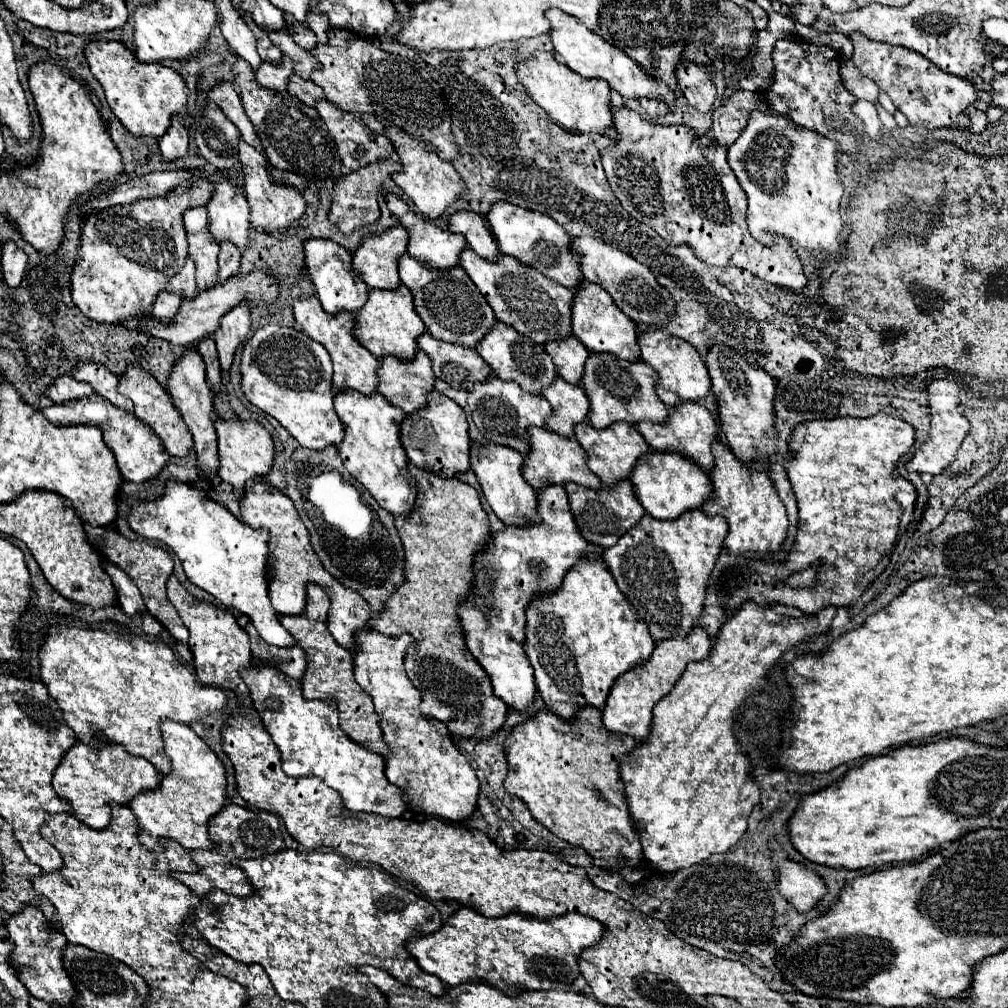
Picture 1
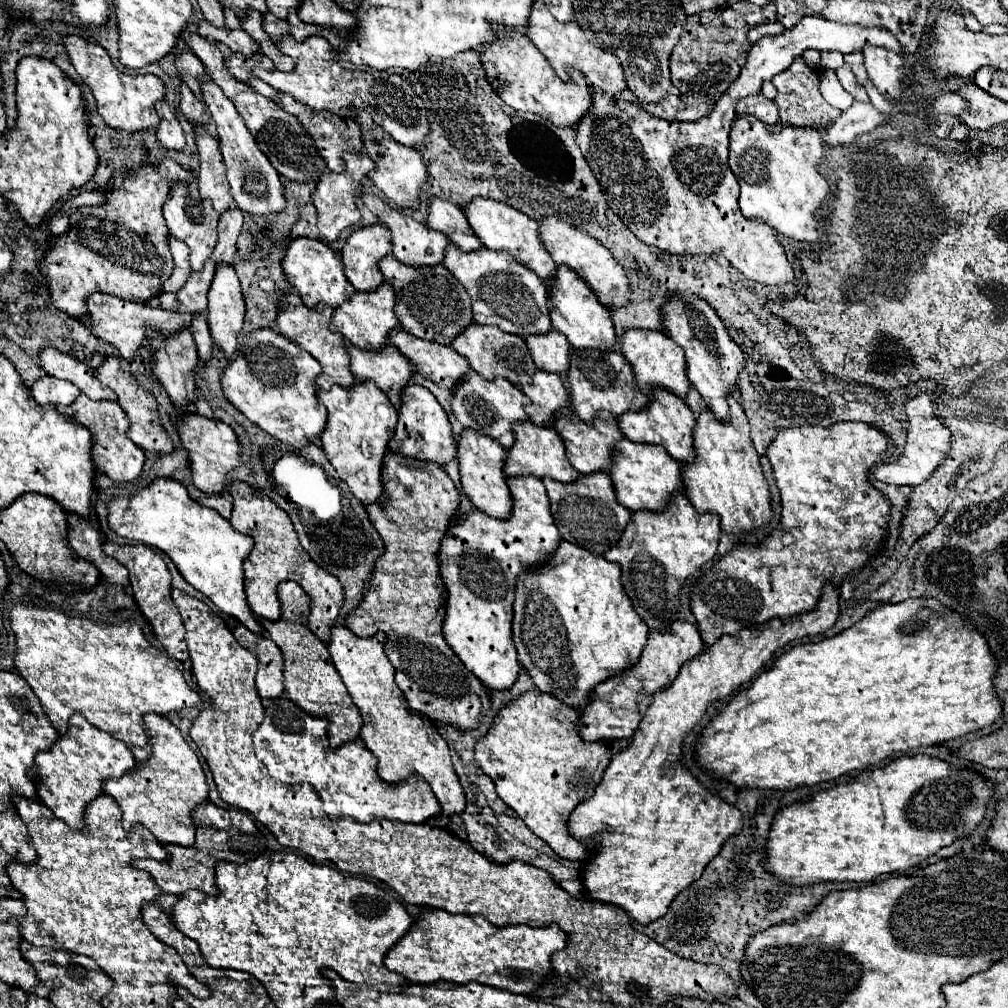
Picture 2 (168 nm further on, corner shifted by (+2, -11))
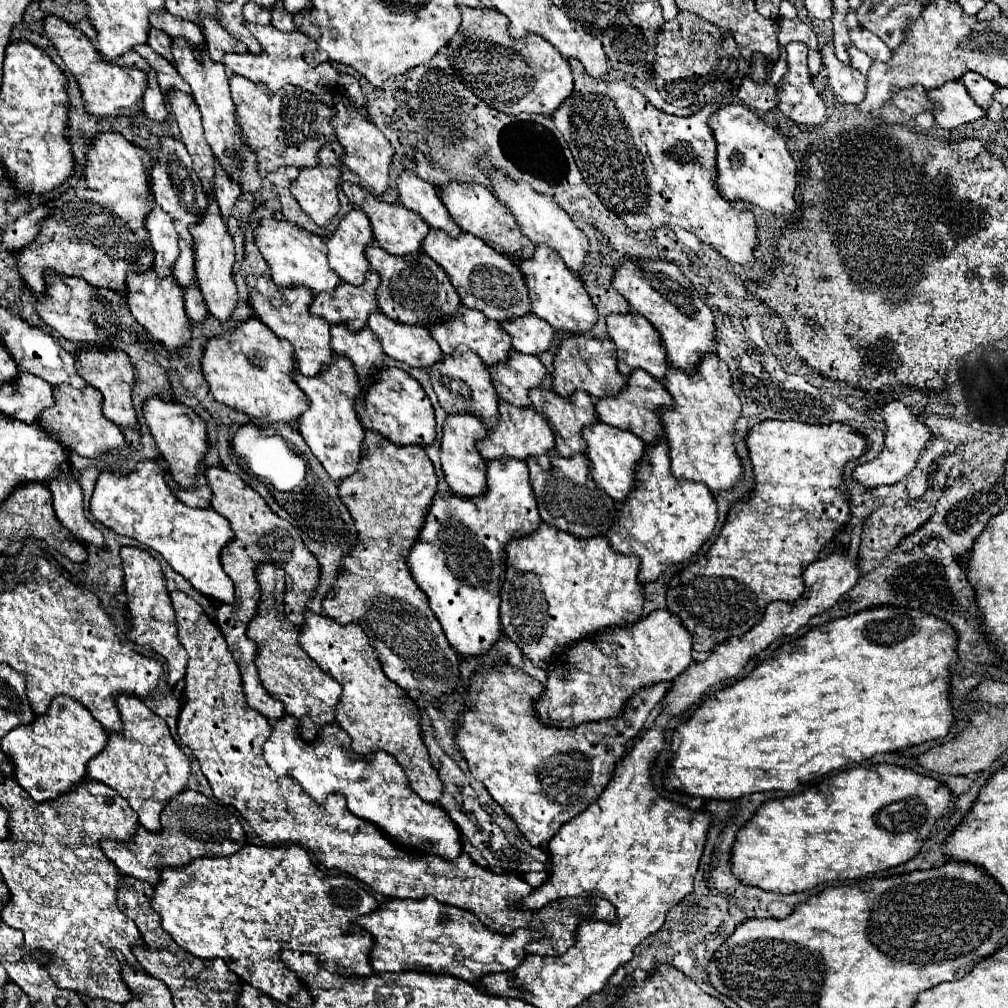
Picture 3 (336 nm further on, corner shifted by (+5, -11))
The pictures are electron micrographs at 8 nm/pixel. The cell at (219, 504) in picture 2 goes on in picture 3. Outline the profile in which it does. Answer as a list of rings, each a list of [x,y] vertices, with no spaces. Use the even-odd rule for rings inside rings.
[[[194,486],[188,490],[176,490],[178,500],[182,500],[186,506],[194,506],[194,508],[210,508],[212,502],[212,492],[208,486]]]

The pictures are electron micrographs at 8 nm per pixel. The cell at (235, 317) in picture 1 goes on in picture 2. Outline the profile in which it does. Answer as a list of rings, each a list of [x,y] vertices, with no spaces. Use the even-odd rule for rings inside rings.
[[[217,264],[217,272],[213,276],[207,298],[207,322],[211,336],[225,350],[227,356],[233,356],[237,346],[237,334],[243,328],[245,316],[241,284],[233,266]]]

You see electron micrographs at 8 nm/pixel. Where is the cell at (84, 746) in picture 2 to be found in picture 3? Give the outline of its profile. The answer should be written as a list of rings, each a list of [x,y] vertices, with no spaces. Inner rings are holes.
[[[68,696],[54,698],[46,716],[36,716],[34,724],[10,730],[2,748],[14,760],[14,778],[36,802],[52,802],[68,794],[86,780],[86,764],[108,744],[108,732],[94,716]]]

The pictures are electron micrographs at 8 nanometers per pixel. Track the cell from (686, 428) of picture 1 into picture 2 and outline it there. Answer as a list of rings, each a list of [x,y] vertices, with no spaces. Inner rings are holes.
[[[655,388],[649,404],[645,410],[639,412],[623,412],[619,418],[619,428],[625,438],[633,442],[643,442],[643,444],[659,444],[663,446],[671,458],[677,462],[687,462],[693,460],[693,426],[695,426],[695,414],[691,408],[679,398],[673,396],[673,392],[665,392],[663,388]]]

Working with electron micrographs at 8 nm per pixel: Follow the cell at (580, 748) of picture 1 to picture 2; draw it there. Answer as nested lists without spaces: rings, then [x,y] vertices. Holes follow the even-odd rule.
[[[533,688],[497,712],[487,736],[475,744],[475,760],[481,772],[493,780],[497,796],[517,812],[531,832],[545,840],[557,856],[583,862],[591,850],[569,834],[567,818],[575,804],[591,798],[611,758],[625,748],[627,740],[583,742],[577,730],[577,710]]]

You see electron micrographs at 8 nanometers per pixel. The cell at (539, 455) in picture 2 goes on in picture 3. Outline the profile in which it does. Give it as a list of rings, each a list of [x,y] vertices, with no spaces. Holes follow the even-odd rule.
[[[500,400],[500,422],[494,430],[490,430],[486,434],[484,440],[478,442],[478,450],[482,454],[484,460],[502,460],[502,458],[516,458],[516,460],[528,460],[528,458],[536,458],[536,462],[542,466],[542,470],[550,470],[552,462],[550,462],[550,452],[554,450],[554,432],[550,428],[550,424],[546,422],[544,416],[540,416],[536,410],[520,410],[514,408],[512,404],[506,404],[504,400]]]

